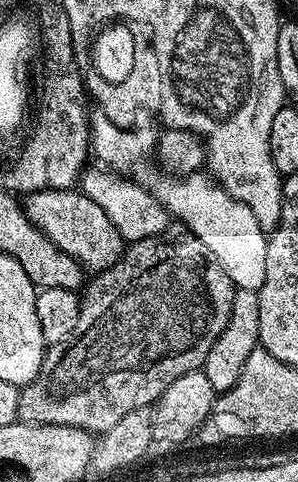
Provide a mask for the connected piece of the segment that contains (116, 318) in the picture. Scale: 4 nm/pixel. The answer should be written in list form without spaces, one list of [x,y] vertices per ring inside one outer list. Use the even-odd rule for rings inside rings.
[[[171,226],[166,232],[159,233],[158,236],[132,241],[111,267],[96,273],[84,285],[83,291],[80,293],[81,309],[79,310],[79,322],[75,322],[75,330],[60,347],[53,346],[46,351],[37,377],[20,389],[18,421],[22,424],[71,426],[81,428],[84,432],[102,434],[111,430],[125,414],[131,413],[131,410],[156,405],[157,401],[161,399],[161,395],[171,386],[171,382],[175,382],[175,378],[183,378],[183,374],[198,371],[204,365],[207,354],[211,354],[211,346],[215,346],[219,334],[223,334],[223,330],[231,318],[234,291],[235,286],[231,282],[227,270],[223,270],[223,266],[219,266],[219,258],[215,258],[215,254],[211,254],[211,250],[207,250],[207,246],[203,246],[203,242],[199,242],[197,235],[184,226]]]

